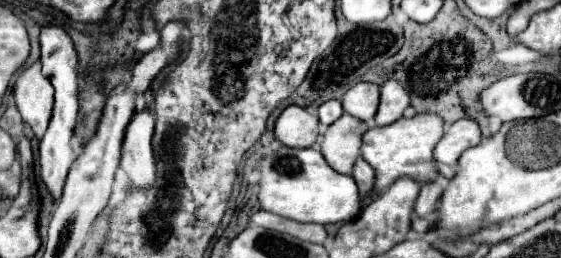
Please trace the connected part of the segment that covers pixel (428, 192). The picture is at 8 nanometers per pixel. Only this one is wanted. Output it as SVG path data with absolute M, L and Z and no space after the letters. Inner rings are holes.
M426 182L422 184L422 190L420 190L420 196L416 200L416 206L414 206L414 212L424 218L426 214L432 214L436 210L436 204L438 204L438 194L436 194L436 200L432 196L432 182Z

